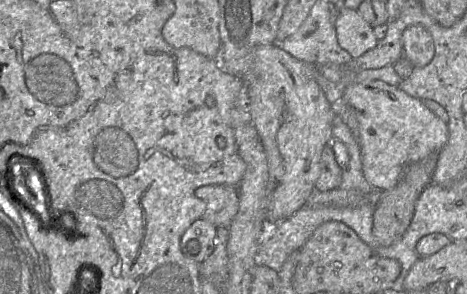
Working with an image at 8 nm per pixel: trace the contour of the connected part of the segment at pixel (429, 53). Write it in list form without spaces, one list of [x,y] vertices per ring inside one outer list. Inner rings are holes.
[[[413,25],[403,32],[404,57],[413,67],[424,67],[434,56],[434,44],[431,34],[421,25]]]

